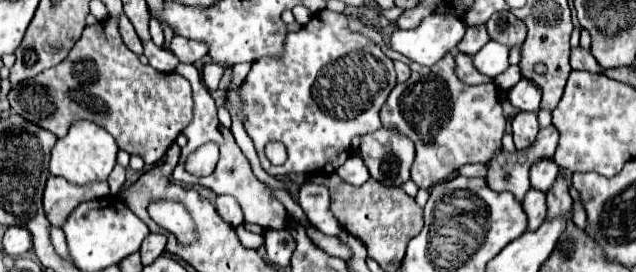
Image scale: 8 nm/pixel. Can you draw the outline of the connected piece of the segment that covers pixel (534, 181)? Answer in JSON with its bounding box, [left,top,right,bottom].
[529,159,560,192]

